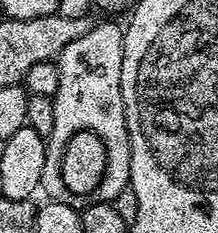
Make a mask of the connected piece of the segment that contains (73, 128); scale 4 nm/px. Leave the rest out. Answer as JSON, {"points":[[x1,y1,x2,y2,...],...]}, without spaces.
{"points":[[116,21,97,22,82,37,70,41,55,60,58,65,58,93,52,98,54,129,50,132,46,149,46,166,40,182,49,200,79,208,81,196,72,195,63,183,61,163,68,142,75,134,92,131,100,135,106,149,106,167,101,183,91,193,98,203,112,203,122,189,130,185,130,133,122,105,122,57,124,56,124,27]]}

